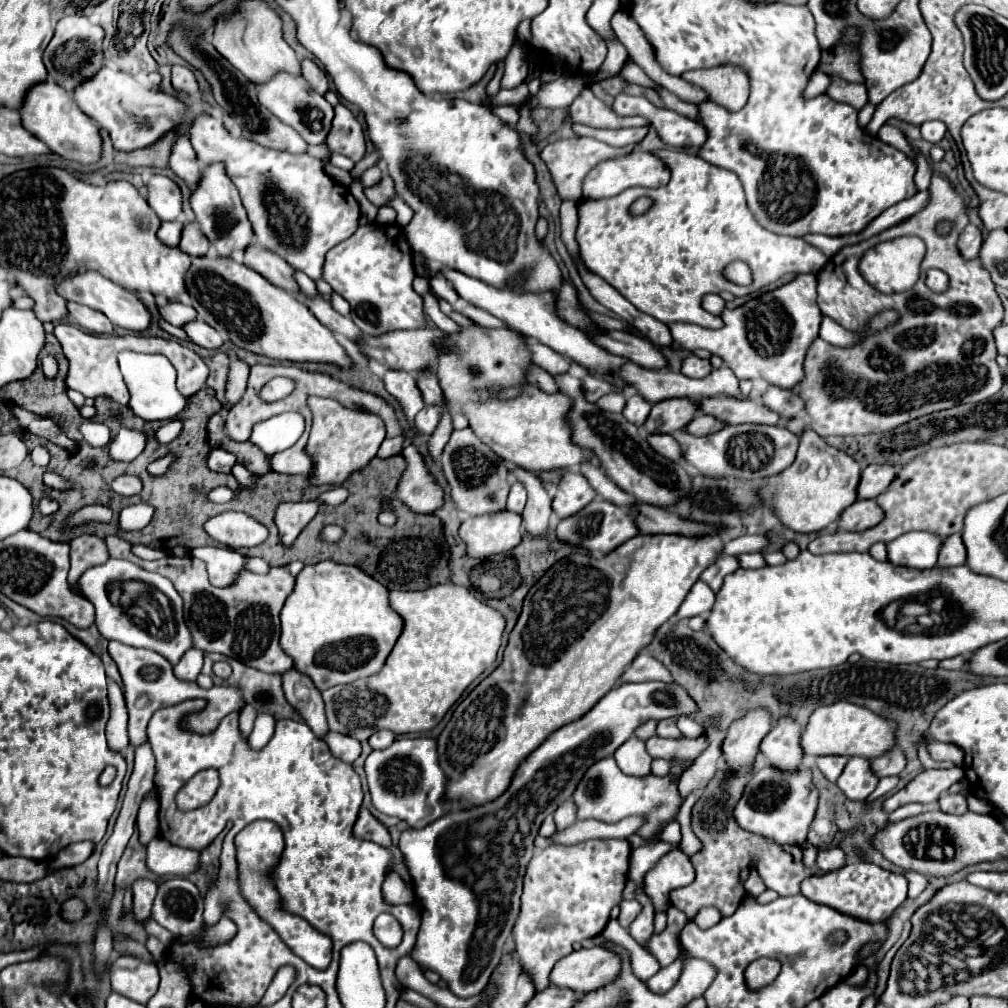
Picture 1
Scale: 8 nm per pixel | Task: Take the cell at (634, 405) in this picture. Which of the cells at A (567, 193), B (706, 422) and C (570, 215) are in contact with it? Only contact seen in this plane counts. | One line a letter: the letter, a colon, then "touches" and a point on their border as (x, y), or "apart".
A: apart
B: apart
C: apart

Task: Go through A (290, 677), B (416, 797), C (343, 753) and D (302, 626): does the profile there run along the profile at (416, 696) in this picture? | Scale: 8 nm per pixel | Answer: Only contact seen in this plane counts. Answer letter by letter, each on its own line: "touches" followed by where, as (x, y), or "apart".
A: touches (324, 711)
B: touches (410, 735)
C: touches (345, 734)
D: touches (387, 656)

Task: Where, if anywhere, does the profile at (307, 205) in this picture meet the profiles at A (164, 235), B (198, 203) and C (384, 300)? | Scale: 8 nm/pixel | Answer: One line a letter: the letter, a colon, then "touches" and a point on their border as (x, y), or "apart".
A: apart
B: touches (238, 193)
C: touches (333, 247)

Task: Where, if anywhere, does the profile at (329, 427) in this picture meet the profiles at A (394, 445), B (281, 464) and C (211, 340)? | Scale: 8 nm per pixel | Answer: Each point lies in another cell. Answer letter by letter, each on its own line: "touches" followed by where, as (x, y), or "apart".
A: touches (379, 445)
B: touches (310, 458)
C: apart

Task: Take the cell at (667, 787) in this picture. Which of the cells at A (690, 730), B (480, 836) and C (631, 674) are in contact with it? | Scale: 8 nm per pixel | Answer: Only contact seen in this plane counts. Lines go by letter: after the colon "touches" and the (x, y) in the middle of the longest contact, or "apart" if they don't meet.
A: apart
B: touches (587, 770)
C: apart

